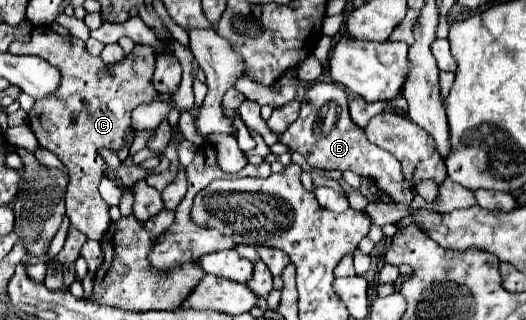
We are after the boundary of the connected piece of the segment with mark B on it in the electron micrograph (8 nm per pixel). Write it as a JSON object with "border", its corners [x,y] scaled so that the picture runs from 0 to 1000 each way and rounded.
{"border":[[[603,256],[595,263],[576,313],[572,313],[572,350],[568,369],[530,425],[534,450],[546,450],[553,469],[568,475],[587,519],[595,525],[618,525],[618,531],[667,531],[683,550],[705,556],[724,594],[732,594],[747,631],[755,638],[781,638],[789,619],[789,600],[781,575],[770,563],[762,538],[762,513],[721,456],[705,450],[694,431],[690,400],[683,400],[660,344],[656,281],[641,263]]]}

